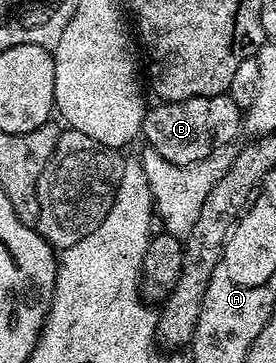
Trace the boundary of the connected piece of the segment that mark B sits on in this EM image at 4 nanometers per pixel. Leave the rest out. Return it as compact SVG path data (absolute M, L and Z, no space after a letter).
M228 93L190 98L180 102L160 101L155 105L152 105L143 117L142 141L147 141L146 145L150 149L156 150L161 156L165 156L165 160L178 166L188 166L197 160L205 160L207 156L213 156L218 150L230 147L232 145L230 142L241 134L241 111L237 104L233 104Z

